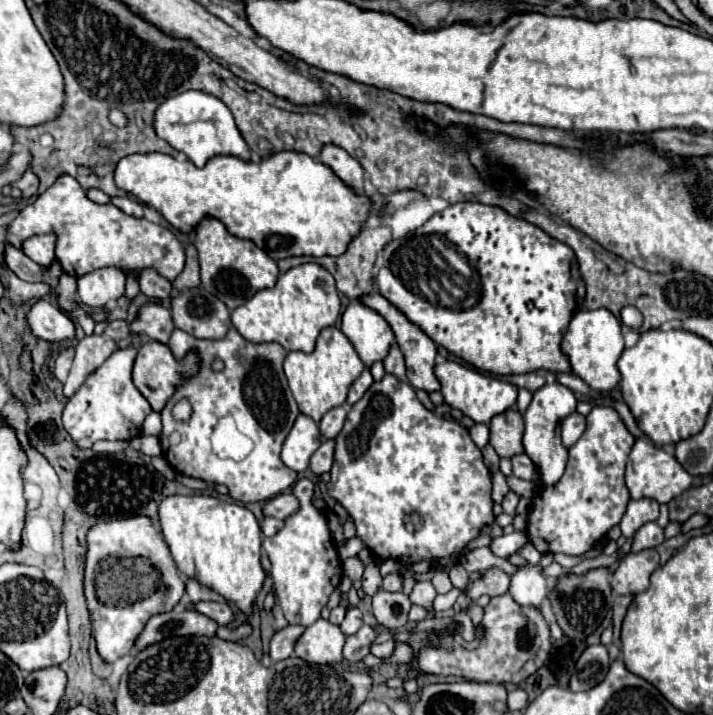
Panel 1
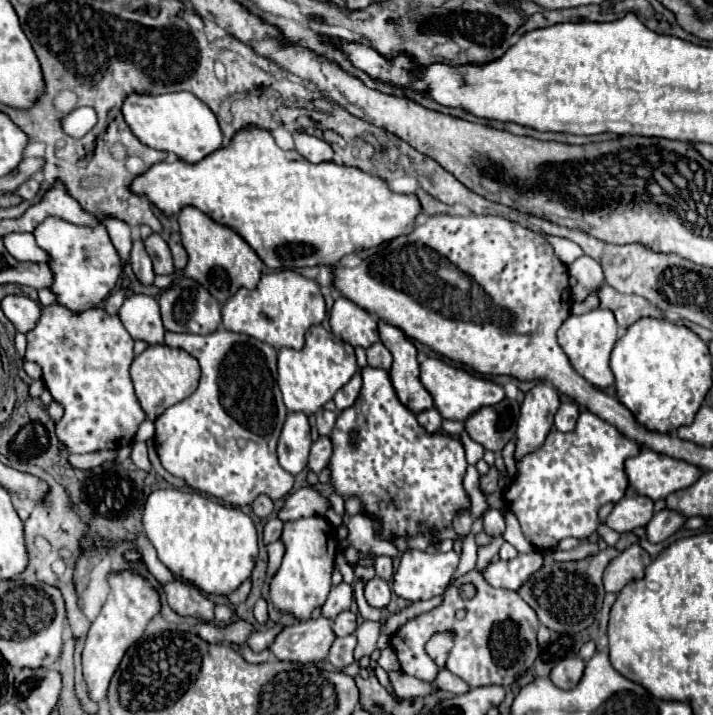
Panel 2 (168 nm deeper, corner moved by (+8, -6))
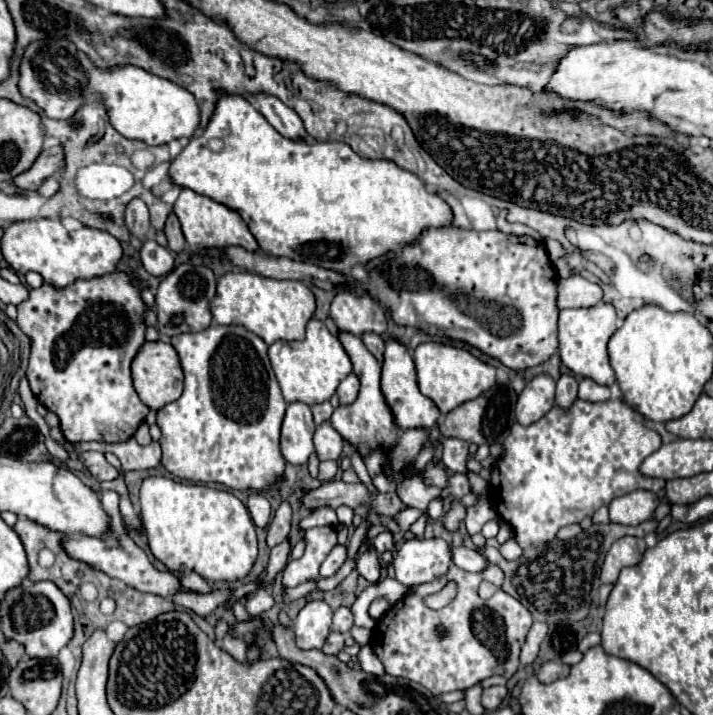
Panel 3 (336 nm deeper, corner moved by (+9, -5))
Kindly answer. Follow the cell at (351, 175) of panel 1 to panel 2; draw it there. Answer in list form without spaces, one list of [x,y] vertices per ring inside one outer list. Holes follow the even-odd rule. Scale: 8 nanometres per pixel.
[[[294,131],[292,139],[294,139],[294,145],[296,145],[296,151],[304,159],[308,159],[310,163],[322,163],[322,161],[334,159],[332,147],[326,141],[314,137],[314,135],[308,135],[304,131]]]

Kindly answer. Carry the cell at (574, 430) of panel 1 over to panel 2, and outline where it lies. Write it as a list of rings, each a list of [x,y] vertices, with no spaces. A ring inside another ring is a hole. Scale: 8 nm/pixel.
[[[564,401],[564,403],[558,407],[558,411],[556,411],[554,427],[556,427],[558,431],[572,431],[572,429],[576,427],[578,415],[580,415],[578,403],[574,403],[574,401]]]

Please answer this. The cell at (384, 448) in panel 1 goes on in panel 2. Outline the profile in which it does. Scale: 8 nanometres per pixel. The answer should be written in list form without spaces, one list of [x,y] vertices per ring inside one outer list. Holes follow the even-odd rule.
[[[366,365],[366,367],[360,369],[360,373],[362,373],[362,381],[364,381],[364,383],[362,383],[360,395],[358,395],[358,399],[356,399],[356,405],[352,405],[352,407],[348,407],[348,409],[344,409],[344,411],[338,413],[336,425],[334,425],[332,433],[330,433],[330,439],[332,439],[332,445],[334,445],[334,453],[332,453],[332,459],[330,459],[330,469],[332,469],[332,485],[334,485],[334,489],[336,489],[336,493],[340,493],[344,499],[348,499],[350,495],[358,495],[358,497],[362,499],[362,511],[368,513],[368,515],[374,519],[376,529],[378,529],[380,523],[382,523],[382,539],[392,539],[392,537],[396,537],[396,535],[406,535],[406,533],[408,533],[408,535],[416,535],[416,533],[430,533],[430,535],[432,535],[434,529],[446,529],[446,527],[450,527],[452,513],[454,513],[456,509],[466,509],[466,507],[470,507],[470,497],[466,495],[464,485],[462,485],[462,477],[464,477],[466,467],[468,467],[466,457],[464,457],[464,447],[462,447],[462,443],[460,443],[458,439],[448,437],[448,435],[442,435],[442,433],[434,433],[434,435],[432,435],[432,433],[426,433],[426,431],[418,425],[416,415],[414,415],[410,409],[402,407],[402,403],[398,403],[398,397],[394,395],[394,387],[392,387],[392,383],[390,383],[390,377],[388,377],[388,373],[386,373],[384,369],[374,369],[374,367]]]

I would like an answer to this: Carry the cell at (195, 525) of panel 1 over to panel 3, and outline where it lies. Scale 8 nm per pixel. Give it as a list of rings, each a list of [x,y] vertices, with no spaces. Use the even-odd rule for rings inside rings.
[[[149,476],[141,484],[139,498],[149,548],[171,572],[197,572],[209,582],[235,582],[251,572],[257,560],[255,524],[247,506],[231,492]]]

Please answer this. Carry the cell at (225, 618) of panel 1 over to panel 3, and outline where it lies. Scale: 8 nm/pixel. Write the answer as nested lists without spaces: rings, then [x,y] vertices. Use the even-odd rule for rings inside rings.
[[[105,490],[101,494],[101,504],[105,506],[105,512],[109,514],[109,526],[113,526],[113,534],[109,534],[109,538],[79,538],[79,540],[65,538],[63,546],[65,546],[67,554],[81,560],[81,562],[87,562],[89,566],[93,566],[97,570],[103,570],[111,578],[117,578],[117,580],[125,582],[127,586],[133,586],[141,592],[157,594],[161,598],[171,598],[177,592],[181,592],[181,586],[177,586],[177,576],[173,572],[157,570],[149,562],[147,554],[131,540],[131,536],[123,524],[121,512],[119,512],[119,494],[115,490]]]

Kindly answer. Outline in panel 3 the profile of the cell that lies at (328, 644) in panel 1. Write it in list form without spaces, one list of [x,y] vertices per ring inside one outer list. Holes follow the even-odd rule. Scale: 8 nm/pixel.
[[[319,600],[307,602],[305,608],[299,612],[293,632],[297,638],[297,648],[301,650],[311,650],[311,648],[323,648],[327,636],[329,636],[329,626],[333,622],[333,610]]]

